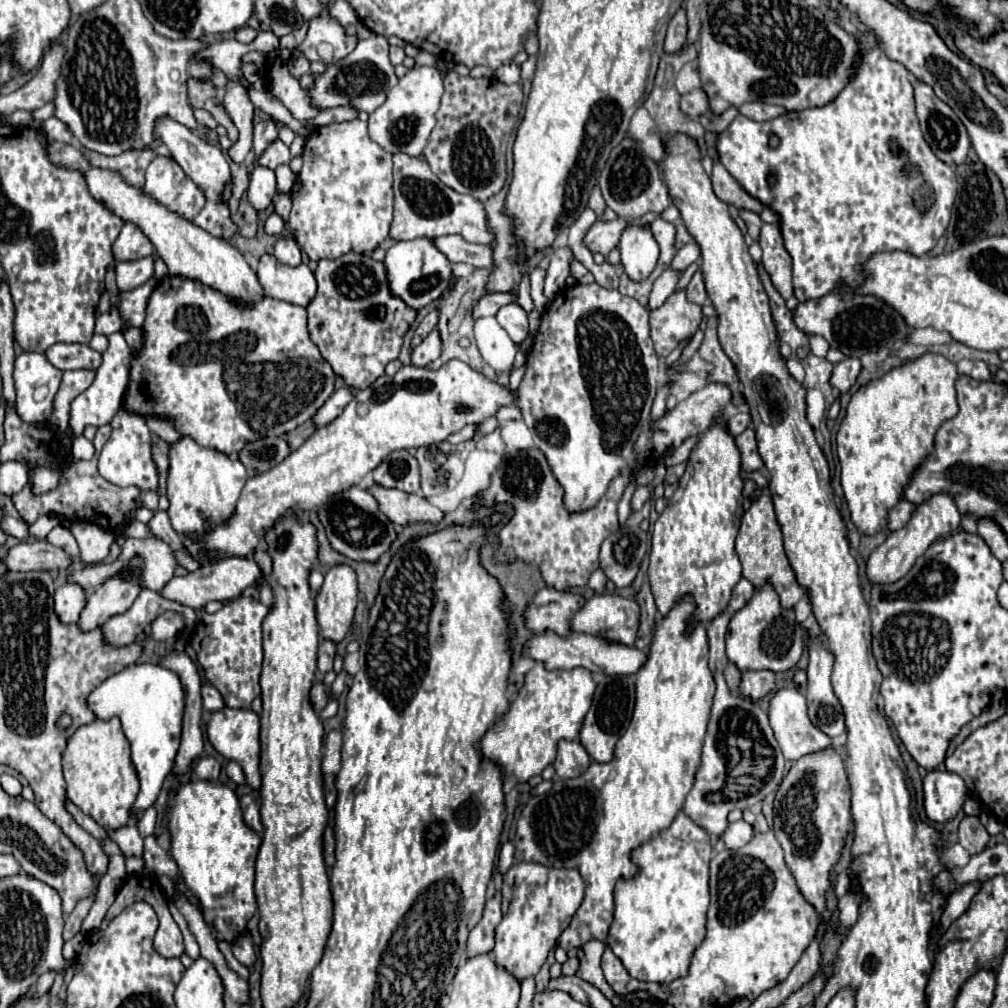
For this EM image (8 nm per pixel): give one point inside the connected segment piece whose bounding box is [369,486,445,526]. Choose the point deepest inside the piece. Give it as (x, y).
(402, 508)

